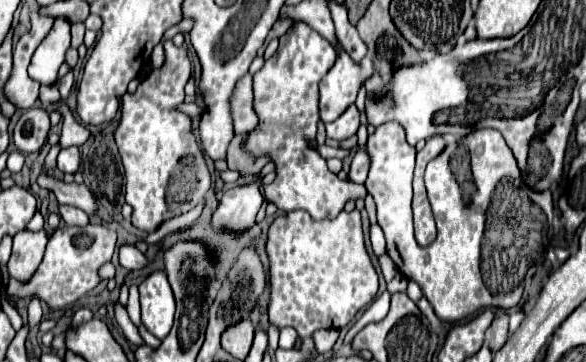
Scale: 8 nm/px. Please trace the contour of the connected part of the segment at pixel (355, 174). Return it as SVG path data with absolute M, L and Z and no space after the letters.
M359 126L359 132L357 135L357 152L353 156L353 162L351 162L351 170L349 170L349 180L351 182L357 182L357 184L363 184L367 180L367 172L369 172L369 156L367 156L367 126Z

